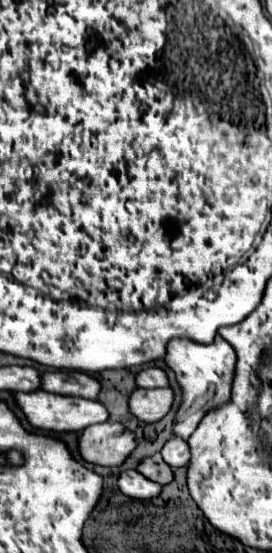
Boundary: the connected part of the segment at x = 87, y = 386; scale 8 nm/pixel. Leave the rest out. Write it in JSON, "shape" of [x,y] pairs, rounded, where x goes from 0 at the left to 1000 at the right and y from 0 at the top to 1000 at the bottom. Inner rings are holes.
{"shape":[[[158,673],[143,705],[349,723],[349,709],[364,709],[364,694],[349,694],[349,684],[305,673]]]}

